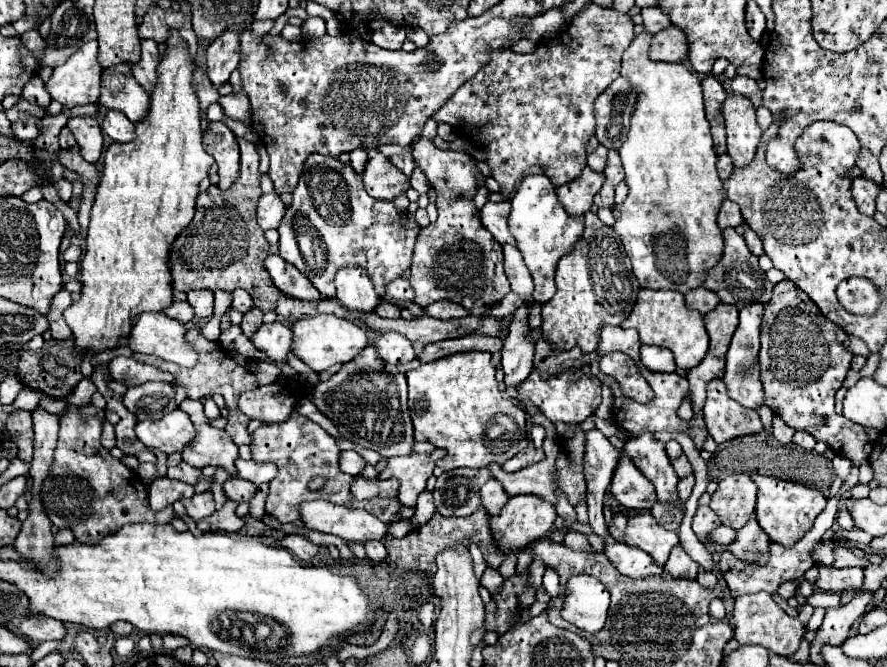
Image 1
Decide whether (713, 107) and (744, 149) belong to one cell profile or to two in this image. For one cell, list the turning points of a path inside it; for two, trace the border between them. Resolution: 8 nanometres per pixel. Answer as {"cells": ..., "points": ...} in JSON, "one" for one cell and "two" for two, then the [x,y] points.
{"cells":"two","points":[[727,153],[726,127],[724,124],[722,108],[724,102],[727,100],[728,95]]}

